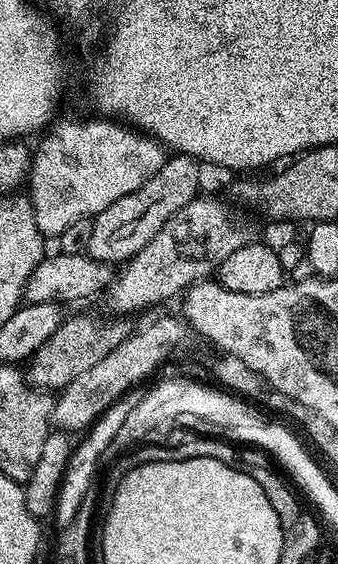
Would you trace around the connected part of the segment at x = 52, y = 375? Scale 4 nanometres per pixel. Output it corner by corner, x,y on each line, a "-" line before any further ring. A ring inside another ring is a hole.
72,315
61,322
58,329
54,329
54,333
44,344
42,344
31,359
26,363
26,378
34,387
39,387
42,391
49,393
59,393
64,390
66,385
70,385
70,381
74,381
74,377
79,377
81,373
86,373
86,369
91,369
93,365
98,365
98,361
102,361
102,357
106,357
106,353
114,353
114,349
118,349
118,345
122,345
122,341
126,341
132,334
133,324
128,324
129,320
124,317
111,317
112,319
99,319
96,315

